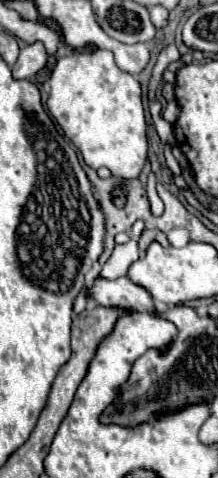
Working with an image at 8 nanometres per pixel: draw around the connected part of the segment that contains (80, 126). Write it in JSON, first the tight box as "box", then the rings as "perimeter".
{"box":[48,51,148,177],"perimeter":[[[74,51],[58,59],[50,77],[48,109],[64,135],[78,147],[86,165],[106,167],[118,177],[138,177],[148,153],[142,89],[136,77],[120,71],[112,51]]]}

